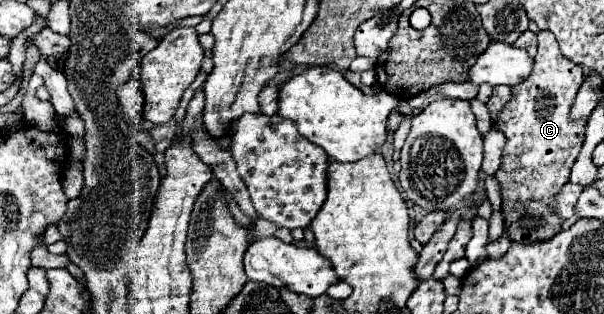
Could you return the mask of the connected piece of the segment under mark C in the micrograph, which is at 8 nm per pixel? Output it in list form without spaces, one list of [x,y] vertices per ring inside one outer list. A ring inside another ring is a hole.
[[[540,30],[534,70],[526,82],[512,86],[512,98],[496,122],[496,128],[508,138],[496,178],[502,188],[506,234],[514,242],[542,242],[560,232],[562,220],[552,214],[548,202],[568,182],[570,166],[574,164],[584,140],[586,120],[572,122],[568,118],[570,106],[582,82],[582,68],[562,56],[550,30]]]

